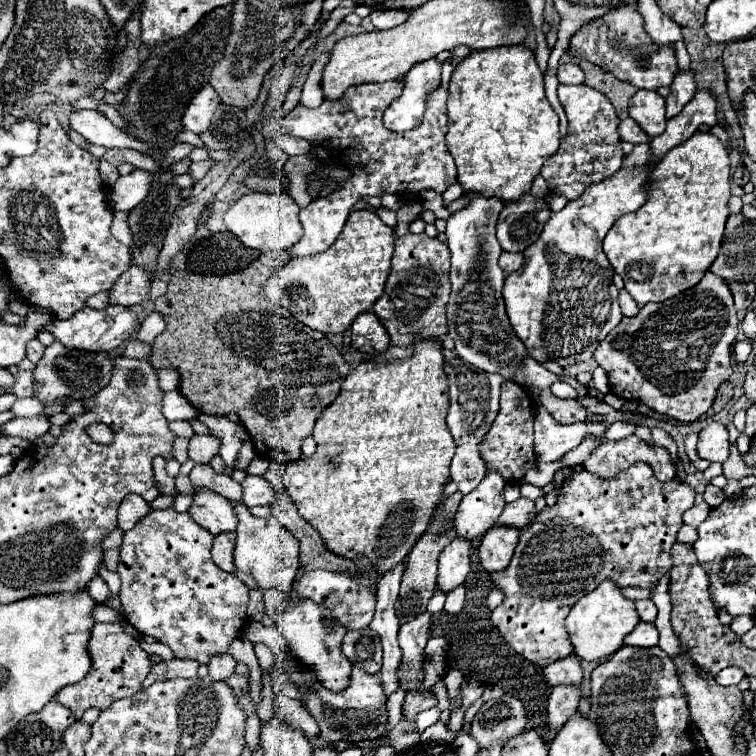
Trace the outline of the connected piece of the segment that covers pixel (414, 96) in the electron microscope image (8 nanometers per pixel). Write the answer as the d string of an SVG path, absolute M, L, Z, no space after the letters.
M436 58L414 64L404 80L402 94L384 110L384 126L392 132L410 132L414 130L426 110L426 98L440 84L440 62Z

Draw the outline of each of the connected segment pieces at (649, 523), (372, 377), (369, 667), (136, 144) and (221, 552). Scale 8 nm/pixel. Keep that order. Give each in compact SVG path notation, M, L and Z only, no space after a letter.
M636 462L616 478L602 480L582 470L576 472L554 506L546 506L542 516L520 530L520 542L506 572L490 576L494 586L504 592L504 602L492 610L492 624L504 640L526 660L548 666L572 654L572 644L564 626L566 612L576 604L578 596L596 588L602 580L616 580L622 574L622 586L650 588L656 572L670 570L670 548L676 542L676 532L682 526L682 514L694 506L694 490L678 480L660 482L646 462Z
M414 336L410 358L386 362L366 360L352 368L338 398L316 420L312 436L318 448L314 456L302 456L286 466L282 480L290 498L300 508L300 516L320 532L326 548L334 554L344 558L364 554L384 574L408 556L414 542L426 530L438 506L442 486L450 480L448 466L456 448L446 424L450 382L444 368L442 342L422 336Z
M366 628L366 632L346 632L342 640L342 654L366 674L380 672L382 644L378 640L378 634L370 628Z
M76 110L70 114L70 128L82 134L90 144L104 148L134 148L142 154L152 154L154 150L132 136L126 136L120 128L116 128L104 114L96 110Z
M222 532L214 536L214 546L212 546L212 558L214 562L226 570L226 572L234 572L234 564L232 564L232 550L234 550L234 532Z

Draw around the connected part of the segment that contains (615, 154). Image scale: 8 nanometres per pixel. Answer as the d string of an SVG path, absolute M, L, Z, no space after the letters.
M560 84L558 98L566 110L568 138L558 148L558 152L546 160L540 174L546 180L548 190L552 194L562 194L566 196L566 200L576 200L588 186L612 178L622 168L624 152L620 148L618 134L620 118L616 116L612 102L606 100L602 92L592 90L586 84L582 86Z

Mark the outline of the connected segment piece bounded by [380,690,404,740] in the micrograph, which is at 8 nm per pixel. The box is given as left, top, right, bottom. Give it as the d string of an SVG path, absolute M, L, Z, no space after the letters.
M396 690L391 694L386 703L388 719L385 725L385 732L380 736L380 740L384 738L391 730L393 730L402 719L402 704L404 702L404 692Z

